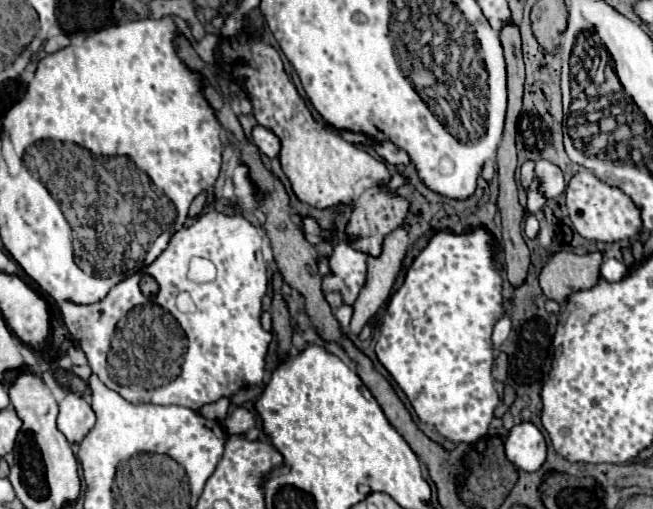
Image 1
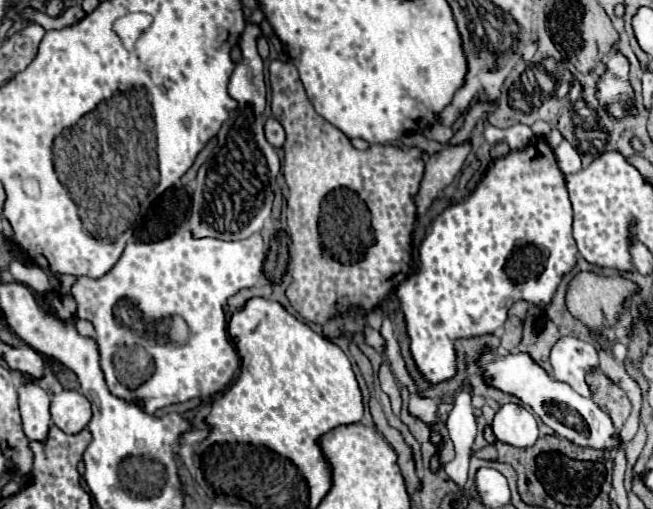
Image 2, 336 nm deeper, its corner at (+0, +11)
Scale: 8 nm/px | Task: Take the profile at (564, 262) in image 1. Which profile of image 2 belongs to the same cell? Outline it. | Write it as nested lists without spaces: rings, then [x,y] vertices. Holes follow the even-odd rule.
[[[579,272],[567,286],[565,302],[569,312],[581,320],[589,328],[601,328],[601,326],[613,326],[617,322],[617,316],[621,312],[621,304],[625,298],[635,292],[637,286],[623,276],[601,276],[595,272]]]

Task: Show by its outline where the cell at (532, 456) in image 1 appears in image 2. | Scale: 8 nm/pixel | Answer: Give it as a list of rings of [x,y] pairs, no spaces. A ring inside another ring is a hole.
[[[519,404],[501,406],[495,414],[491,428],[499,442],[505,442],[517,448],[529,448],[539,438],[535,416]]]

